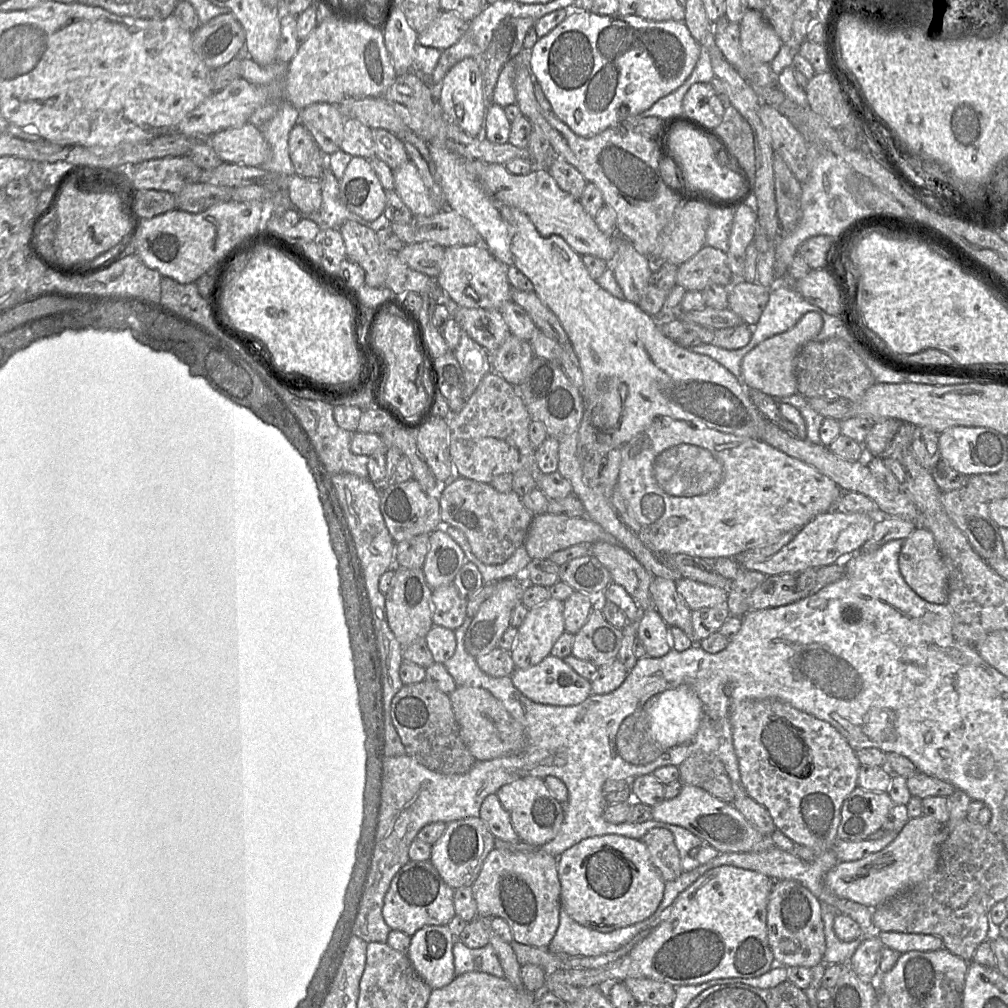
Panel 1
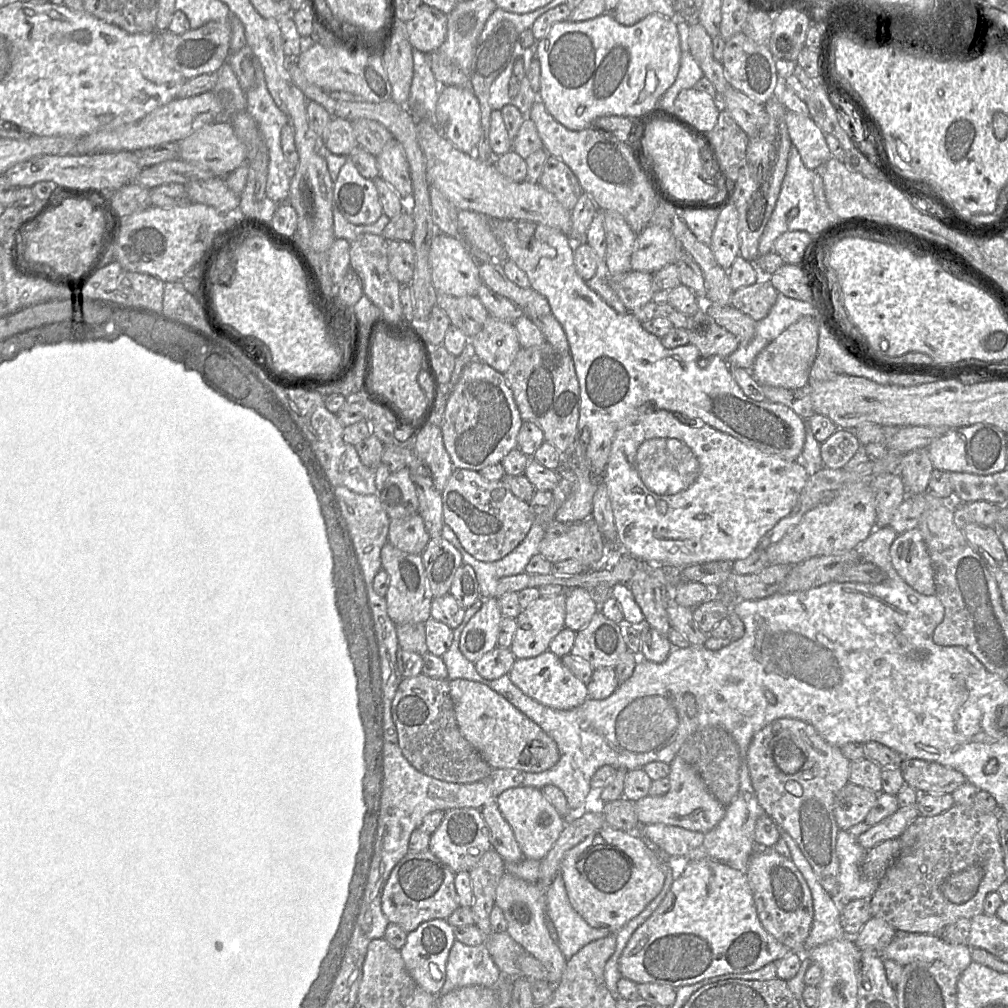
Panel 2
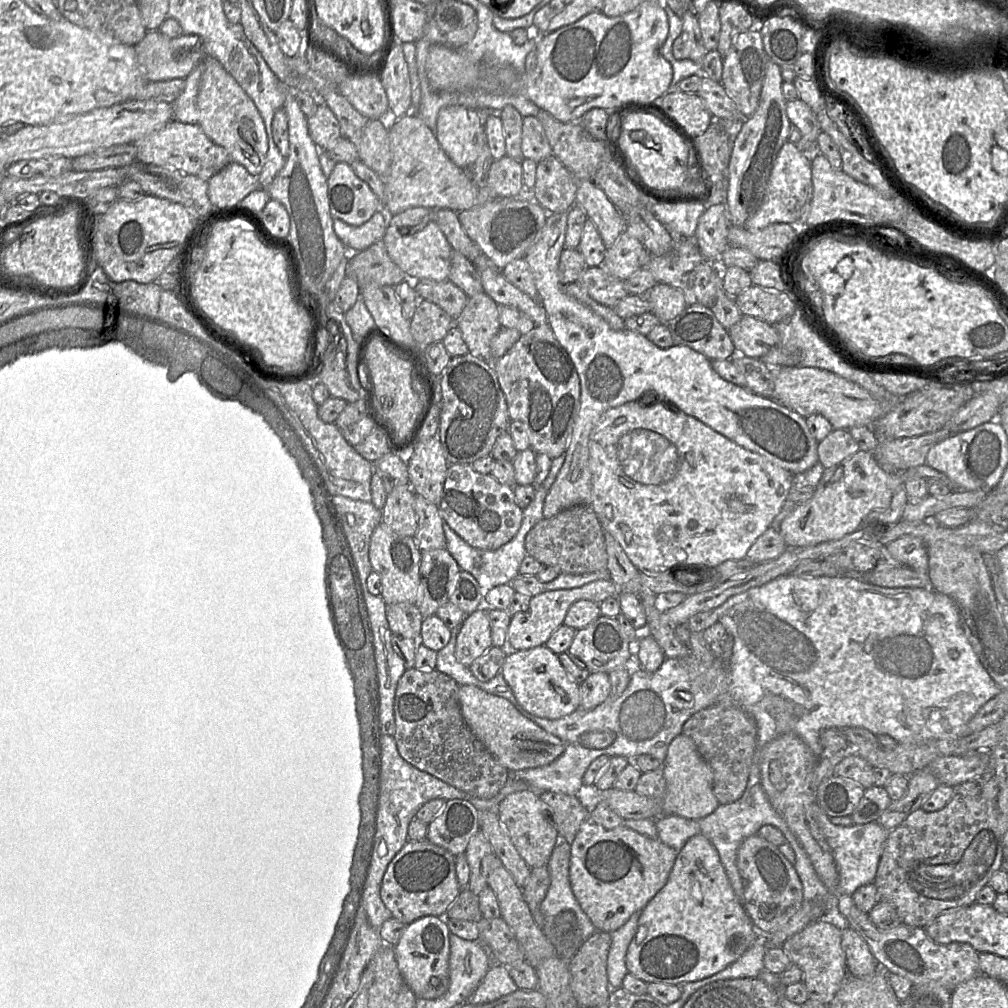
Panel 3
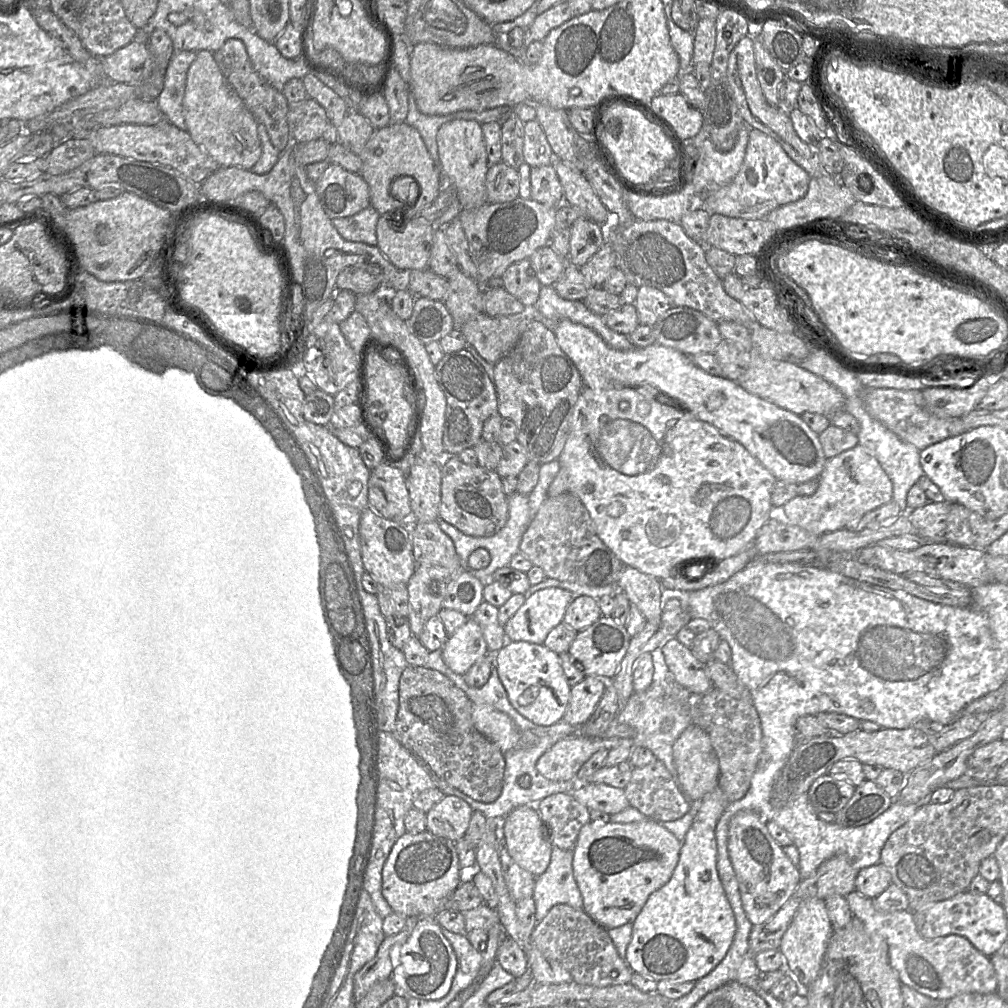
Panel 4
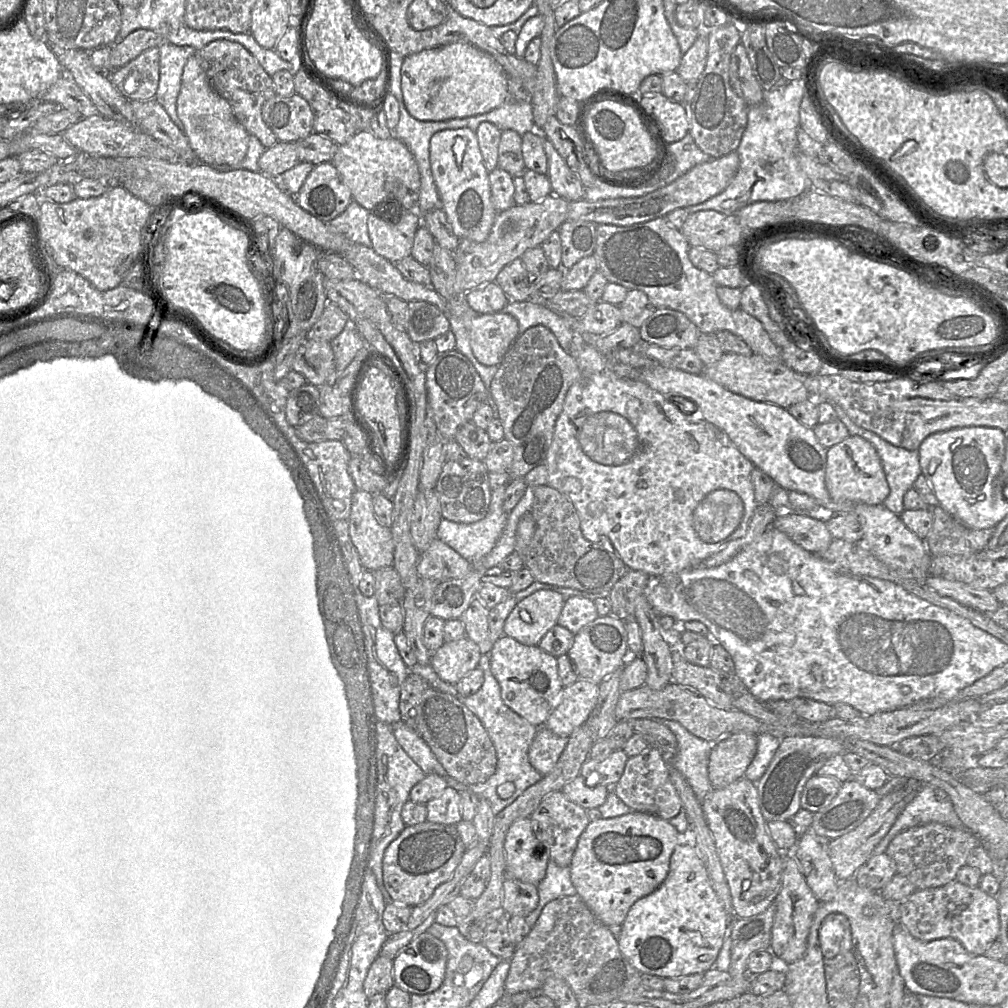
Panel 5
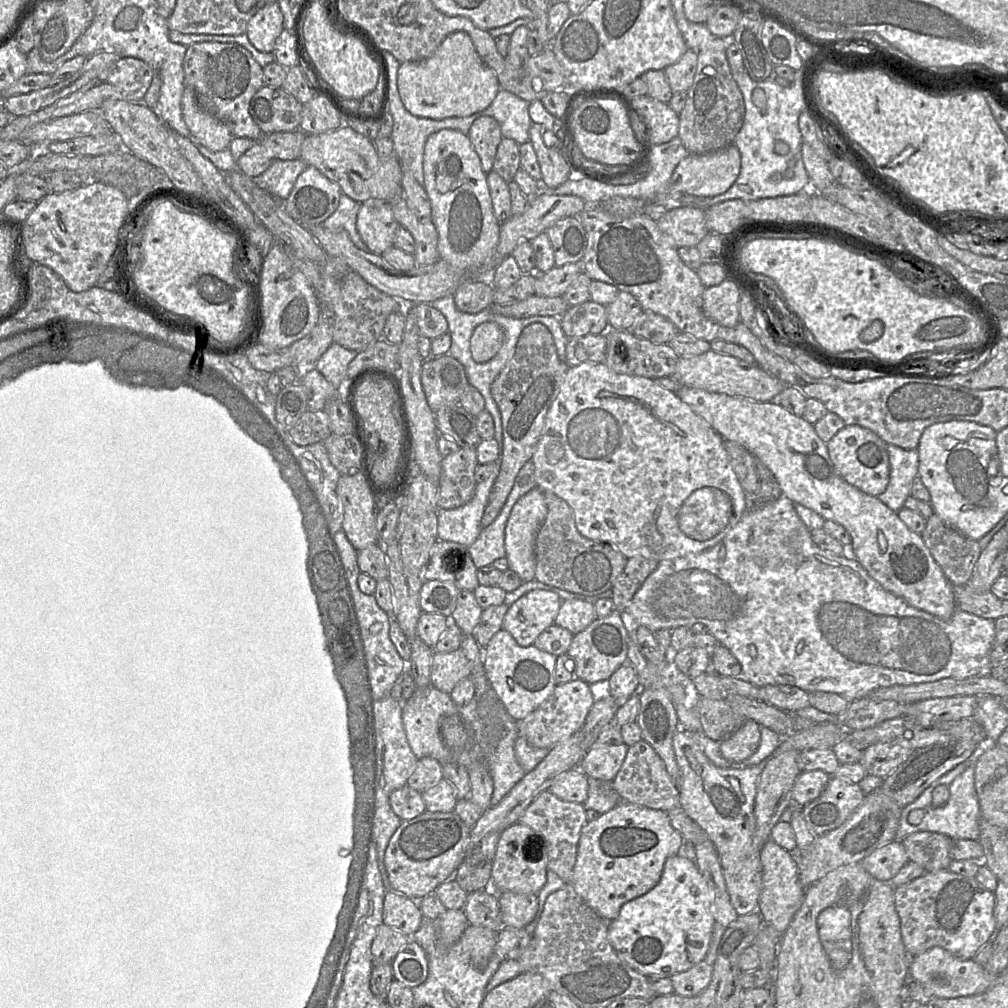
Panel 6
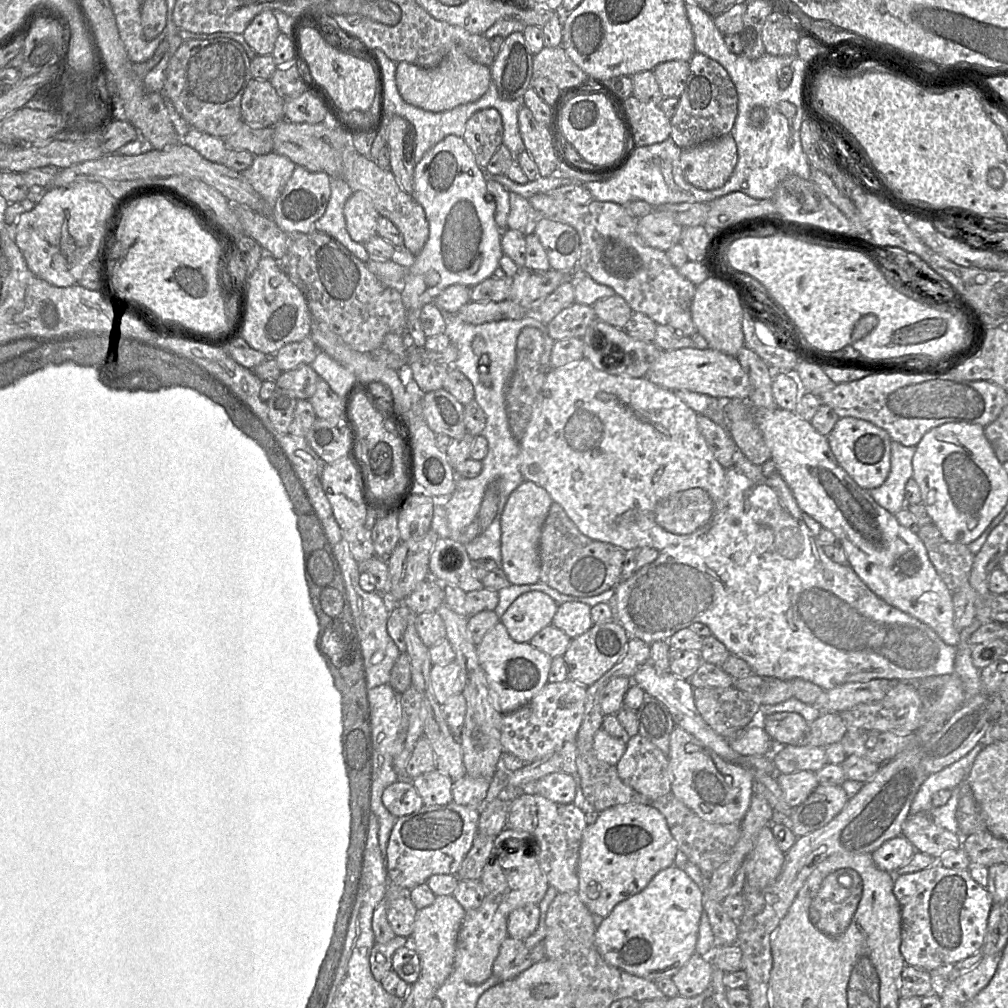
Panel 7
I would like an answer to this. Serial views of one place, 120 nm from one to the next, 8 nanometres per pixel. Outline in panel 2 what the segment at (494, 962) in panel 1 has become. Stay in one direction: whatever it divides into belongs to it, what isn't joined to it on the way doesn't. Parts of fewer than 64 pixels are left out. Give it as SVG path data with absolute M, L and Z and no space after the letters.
M455 939L447 959L446 980L437 996L472 985L492 987L500 976L485 944L469 946Z

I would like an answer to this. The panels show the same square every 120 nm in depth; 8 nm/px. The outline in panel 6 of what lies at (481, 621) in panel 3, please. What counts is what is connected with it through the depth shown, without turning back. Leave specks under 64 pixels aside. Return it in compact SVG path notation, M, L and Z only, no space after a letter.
M461 648L447 653L434 652L431 685L450 694L463 679L469 678L470 662Z

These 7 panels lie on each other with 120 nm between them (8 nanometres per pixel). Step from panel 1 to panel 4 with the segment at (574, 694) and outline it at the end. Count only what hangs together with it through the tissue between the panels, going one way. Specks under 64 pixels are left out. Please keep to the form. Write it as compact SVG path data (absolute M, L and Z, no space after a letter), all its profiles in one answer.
M507 640L493 657L509 702L519 714L539 726L550 726L563 719L571 686L566 680L557 653L543 644Z

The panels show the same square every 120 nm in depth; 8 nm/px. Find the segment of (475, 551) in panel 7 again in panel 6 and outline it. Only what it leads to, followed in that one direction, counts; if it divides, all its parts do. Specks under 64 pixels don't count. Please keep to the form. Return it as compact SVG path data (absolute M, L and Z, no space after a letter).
M504 503L496 519L483 528L476 540L467 547L477 569L505 557L505 527L510 512Z

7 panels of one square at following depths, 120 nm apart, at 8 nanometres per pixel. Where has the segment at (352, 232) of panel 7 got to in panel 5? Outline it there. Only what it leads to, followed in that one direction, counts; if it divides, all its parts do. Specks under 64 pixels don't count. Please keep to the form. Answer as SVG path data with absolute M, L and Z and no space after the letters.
M387 199L376 206L367 219L373 250L386 260L397 261L411 256L414 236L422 225L417 211L407 211L395 200Z

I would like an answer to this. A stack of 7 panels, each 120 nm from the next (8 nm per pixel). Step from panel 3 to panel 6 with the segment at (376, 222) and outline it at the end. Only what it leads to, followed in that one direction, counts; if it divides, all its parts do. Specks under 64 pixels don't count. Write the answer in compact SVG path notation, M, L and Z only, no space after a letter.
M342 193L339 205L332 215L330 215L321 225L327 229L344 229L349 234L352 242L361 250L370 252L368 246L361 239L357 228L356 220L361 203L353 200Z

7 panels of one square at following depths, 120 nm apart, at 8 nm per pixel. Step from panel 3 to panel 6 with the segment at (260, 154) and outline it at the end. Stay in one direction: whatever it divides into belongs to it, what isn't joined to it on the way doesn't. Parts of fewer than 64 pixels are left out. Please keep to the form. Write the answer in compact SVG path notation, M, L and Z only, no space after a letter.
M184 87L181 110L190 134L200 144L211 151L229 148L230 142L234 138L233 134L225 124L200 107L191 87Z

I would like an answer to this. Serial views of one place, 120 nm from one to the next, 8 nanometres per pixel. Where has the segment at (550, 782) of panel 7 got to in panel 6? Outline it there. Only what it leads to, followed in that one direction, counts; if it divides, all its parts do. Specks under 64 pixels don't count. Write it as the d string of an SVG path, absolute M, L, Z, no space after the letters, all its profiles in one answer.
M580 768L572 769L558 776L548 791L561 800L583 804L588 798L589 778Z

